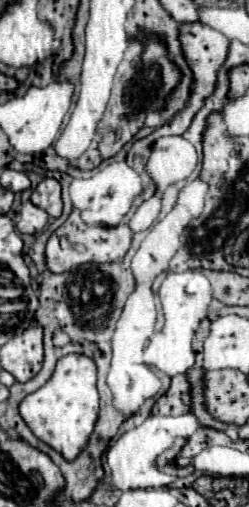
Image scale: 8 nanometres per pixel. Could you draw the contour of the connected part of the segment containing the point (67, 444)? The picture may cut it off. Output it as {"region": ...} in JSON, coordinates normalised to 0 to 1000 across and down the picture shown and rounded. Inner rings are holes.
{"region":[[[281,696],[225,716],[217,740],[153,771],[104,779],[80,791],[80,819],[120,842],[120,850],[217,890],[233,890],[265,909],[313,905],[313,897],[353,882],[353,866],[378,854],[402,819],[402,779],[386,767],[386,716],[321,696]]]}

